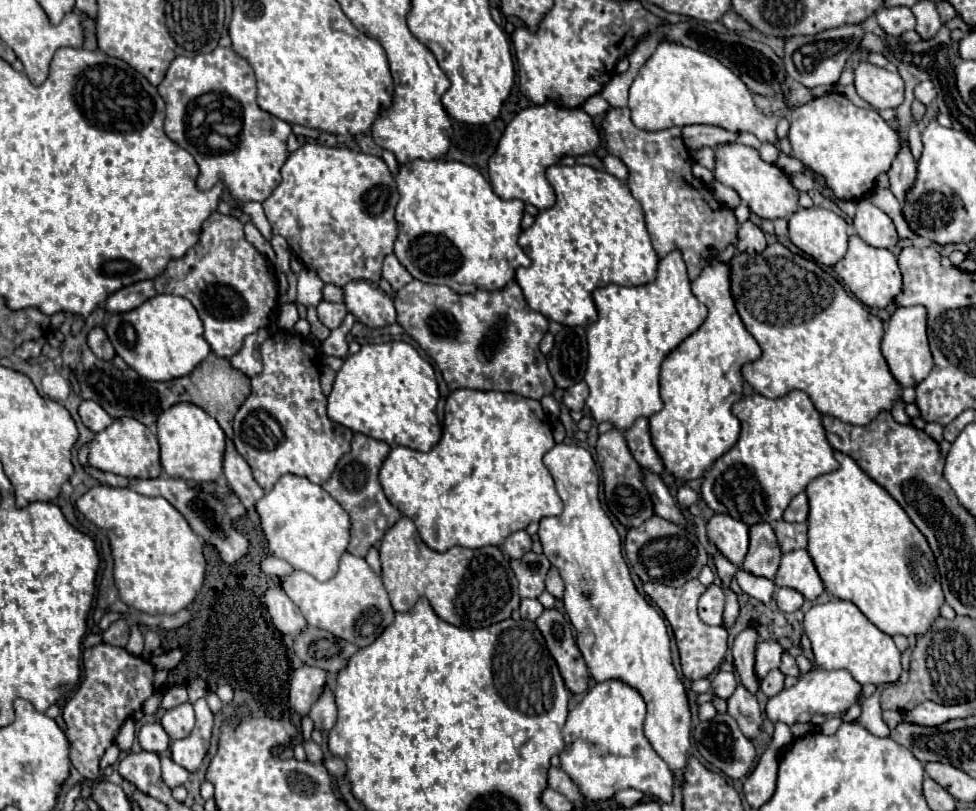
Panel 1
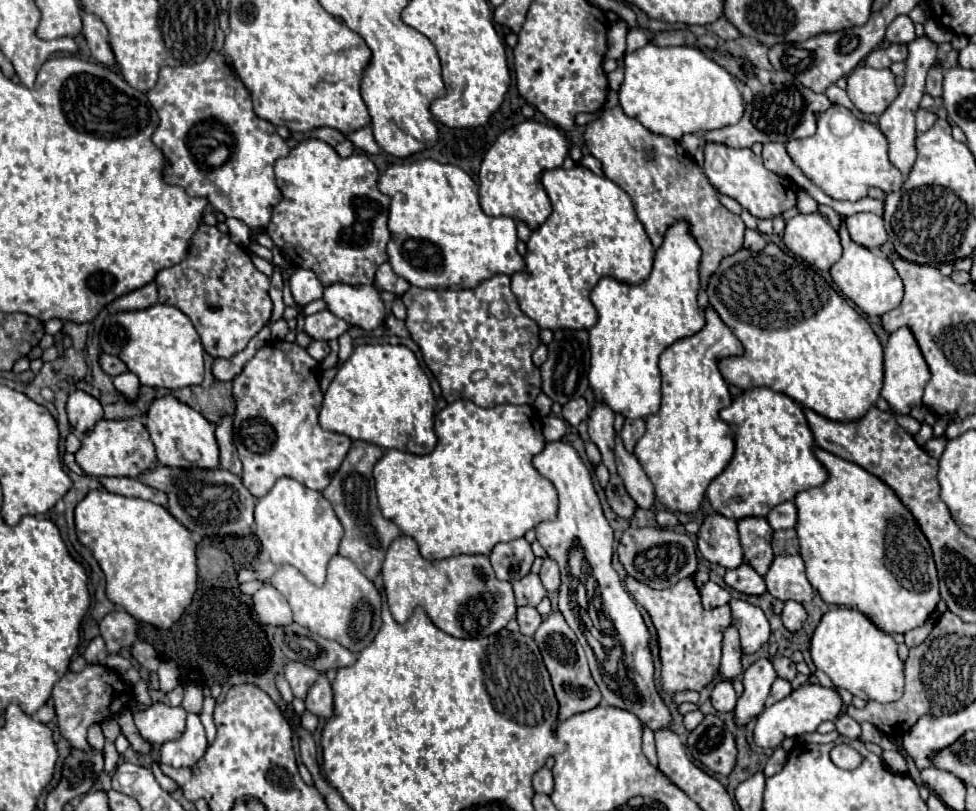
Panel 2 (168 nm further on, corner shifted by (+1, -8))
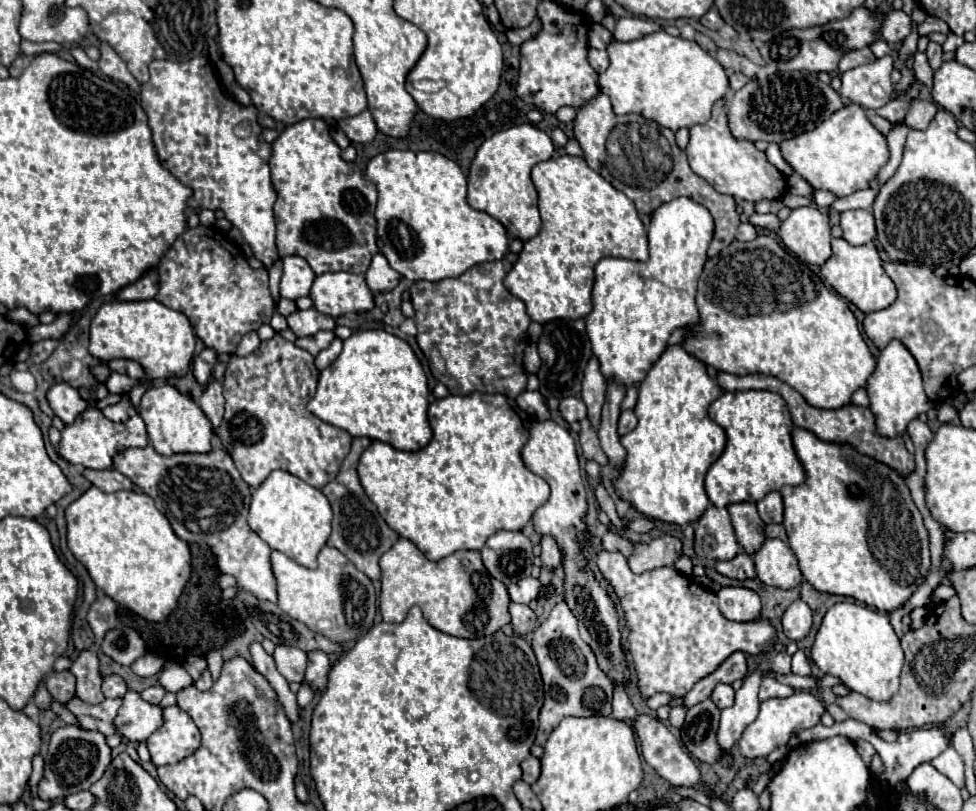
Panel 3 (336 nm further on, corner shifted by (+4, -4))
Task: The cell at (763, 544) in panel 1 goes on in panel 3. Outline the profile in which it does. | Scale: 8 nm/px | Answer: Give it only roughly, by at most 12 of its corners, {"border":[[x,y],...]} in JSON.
{"border":[[754,502],[730,504],[738,544],[754,554],[766,540]]}

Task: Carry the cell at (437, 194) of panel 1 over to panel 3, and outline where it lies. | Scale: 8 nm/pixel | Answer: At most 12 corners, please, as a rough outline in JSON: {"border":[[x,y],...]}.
{"border":[[388,150],[378,248],[400,276],[438,282],[502,260],[506,228],[466,202],[438,152]]}

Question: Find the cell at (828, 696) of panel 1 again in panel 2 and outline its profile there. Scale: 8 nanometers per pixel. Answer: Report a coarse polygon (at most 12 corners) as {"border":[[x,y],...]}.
{"border":[[803,684],[765,708],[755,742],[777,748],[785,738],[835,720],[835,688]]}

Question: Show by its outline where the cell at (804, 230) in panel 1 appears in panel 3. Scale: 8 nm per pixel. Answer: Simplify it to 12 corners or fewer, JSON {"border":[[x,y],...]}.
{"border":[[792,210],[778,236],[808,264],[832,254],[828,216]]}

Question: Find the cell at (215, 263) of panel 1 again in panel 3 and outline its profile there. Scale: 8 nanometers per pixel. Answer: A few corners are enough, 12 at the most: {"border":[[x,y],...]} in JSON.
{"border":[[214,228],[164,252],[154,300],[216,352],[274,314],[268,272]]}

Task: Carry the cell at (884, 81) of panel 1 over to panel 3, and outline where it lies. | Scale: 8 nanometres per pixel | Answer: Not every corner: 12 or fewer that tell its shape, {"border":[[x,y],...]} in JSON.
{"border":[[892,56],[846,70],[840,96],[882,108],[894,86]]}

